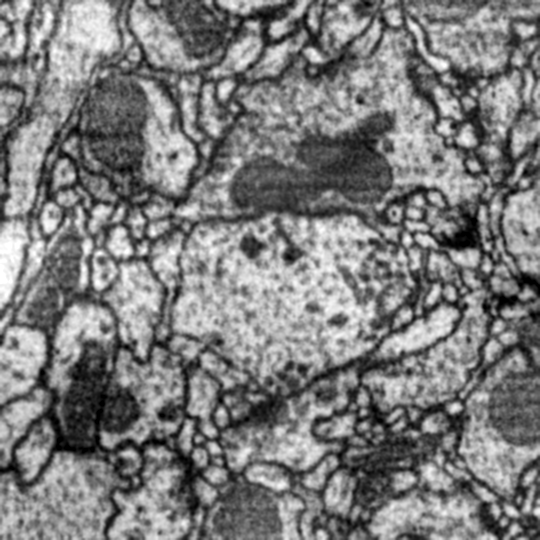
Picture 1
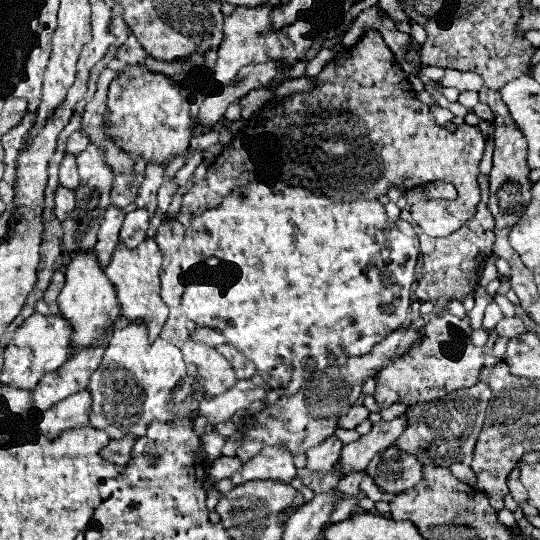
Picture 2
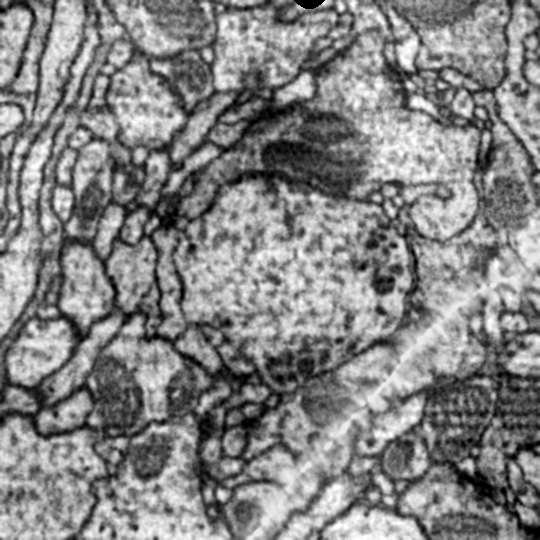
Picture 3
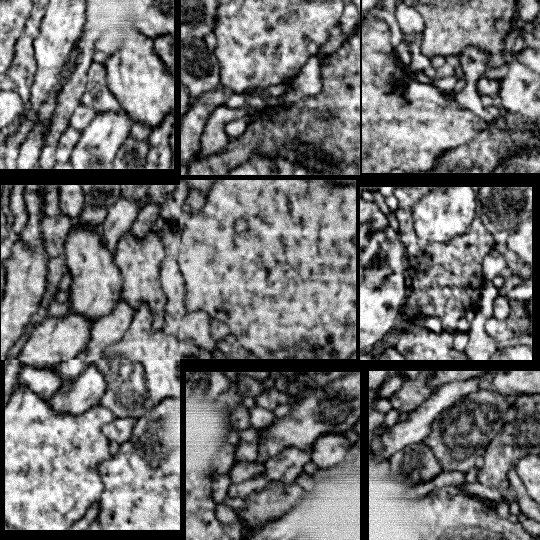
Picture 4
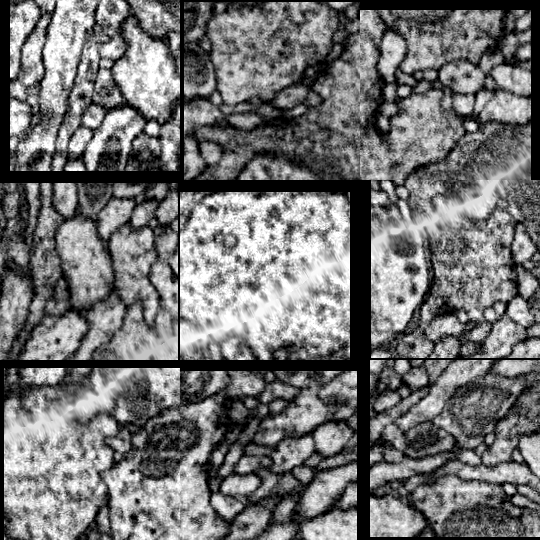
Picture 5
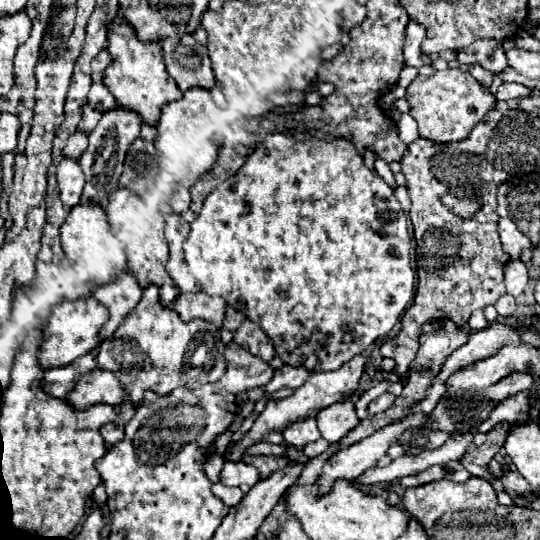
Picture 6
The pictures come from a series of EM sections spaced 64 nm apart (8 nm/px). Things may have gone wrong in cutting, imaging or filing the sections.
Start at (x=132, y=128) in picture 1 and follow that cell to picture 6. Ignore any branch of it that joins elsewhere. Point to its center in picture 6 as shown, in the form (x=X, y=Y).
(x=138, y=79)

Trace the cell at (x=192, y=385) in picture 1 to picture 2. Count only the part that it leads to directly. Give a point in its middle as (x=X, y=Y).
(x=218, y=376)

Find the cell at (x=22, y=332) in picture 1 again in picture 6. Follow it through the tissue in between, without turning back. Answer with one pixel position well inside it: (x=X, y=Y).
(x=74, y=329)

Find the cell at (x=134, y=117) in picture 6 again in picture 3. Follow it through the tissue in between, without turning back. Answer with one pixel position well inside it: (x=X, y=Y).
(x=93, y=175)

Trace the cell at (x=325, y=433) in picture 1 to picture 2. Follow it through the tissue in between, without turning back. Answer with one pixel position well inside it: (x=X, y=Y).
(x=353, y=418)

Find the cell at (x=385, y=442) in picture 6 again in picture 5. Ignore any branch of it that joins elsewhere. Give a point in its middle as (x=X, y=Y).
(x=318, y=497)

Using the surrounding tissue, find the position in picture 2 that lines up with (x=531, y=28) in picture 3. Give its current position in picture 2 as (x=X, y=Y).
(x=535, y=24)

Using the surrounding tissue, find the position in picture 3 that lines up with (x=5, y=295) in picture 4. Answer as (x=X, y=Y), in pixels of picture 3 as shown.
(x=0, y=295)

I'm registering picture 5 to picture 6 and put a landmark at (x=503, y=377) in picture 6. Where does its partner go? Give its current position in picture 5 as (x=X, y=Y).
(x=515, y=374)

